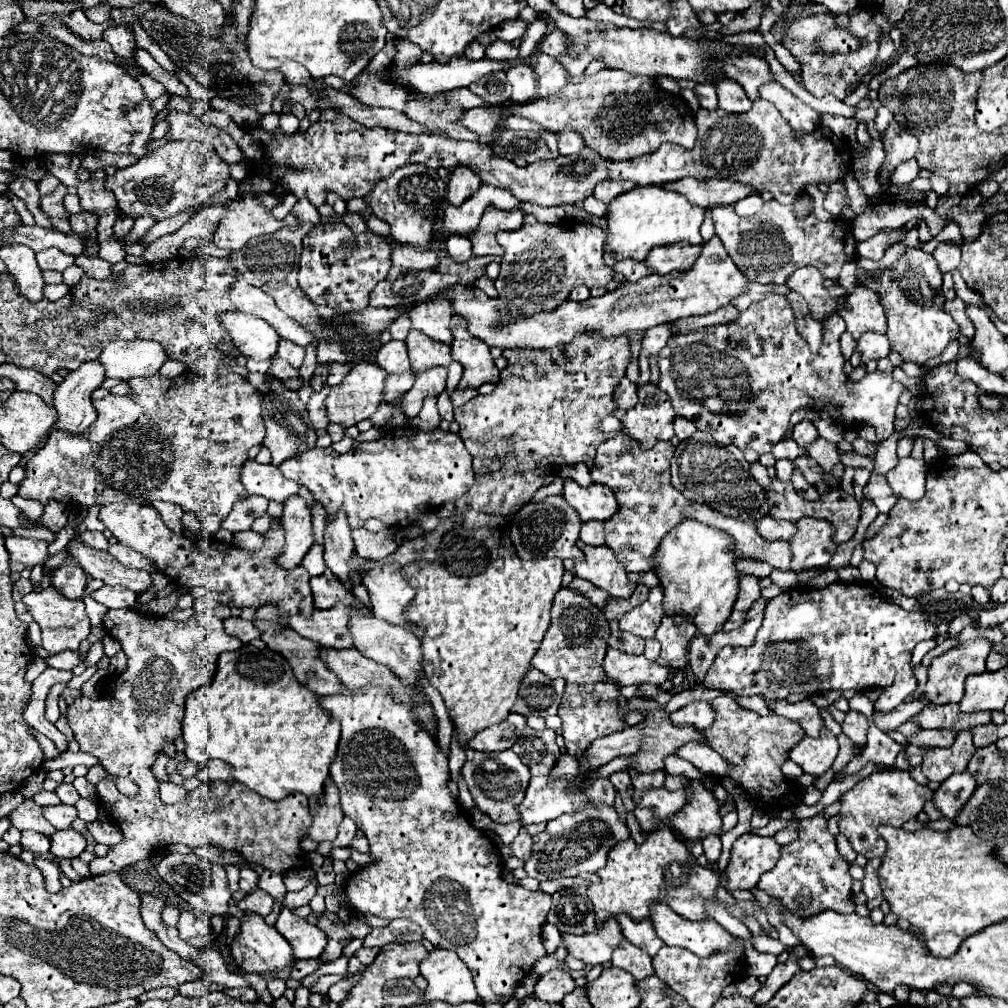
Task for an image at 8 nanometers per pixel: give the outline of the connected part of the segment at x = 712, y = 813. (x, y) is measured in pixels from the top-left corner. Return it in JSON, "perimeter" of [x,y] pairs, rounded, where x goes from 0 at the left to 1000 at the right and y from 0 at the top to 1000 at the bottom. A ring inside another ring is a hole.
{"perimeter":[[[686,775],[684,779],[688,783],[688,793],[684,799],[680,799],[680,803],[668,809],[666,818],[670,824],[686,836],[703,828],[717,828],[717,816],[713,809],[715,799],[711,793],[693,775]]]}

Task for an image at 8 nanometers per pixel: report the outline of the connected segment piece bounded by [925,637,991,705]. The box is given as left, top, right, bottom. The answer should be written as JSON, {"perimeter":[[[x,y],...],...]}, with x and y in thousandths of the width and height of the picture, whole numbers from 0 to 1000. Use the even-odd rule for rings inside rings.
{"perimeter":[[[967,632],[963,636],[957,636],[936,650],[928,652],[924,662],[922,662],[922,676],[918,682],[918,691],[928,697],[928,699],[938,699],[938,697],[951,697],[955,691],[955,678],[961,670],[975,668],[977,666],[977,654],[983,646],[983,634],[979,632]]]}

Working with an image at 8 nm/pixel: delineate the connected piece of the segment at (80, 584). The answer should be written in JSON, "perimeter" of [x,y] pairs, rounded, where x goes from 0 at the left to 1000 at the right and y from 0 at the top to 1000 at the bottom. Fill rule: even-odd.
{"perimeter":[[[63,561],[53,566],[53,582],[57,582],[64,592],[72,596],[82,594],[86,582],[84,566],[80,566],[76,561]]]}

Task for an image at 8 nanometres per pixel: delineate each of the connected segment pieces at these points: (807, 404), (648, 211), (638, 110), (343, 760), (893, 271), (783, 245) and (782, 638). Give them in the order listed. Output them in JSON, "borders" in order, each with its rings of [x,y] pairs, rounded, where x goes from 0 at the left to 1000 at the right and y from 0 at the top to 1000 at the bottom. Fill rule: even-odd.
{"borders":[[[[767,291],[735,309],[731,318],[711,324],[695,324],[680,332],[668,332],[650,354],[654,364],[652,384],[664,392],[672,412],[688,418],[691,426],[705,430],[709,438],[717,441],[729,441],[735,447],[745,445],[753,451],[763,449],[763,445],[781,432],[783,414],[791,406],[805,406],[811,401],[828,402],[830,412],[826,416],[838,426],[864,422],[868,424],[872,436],[880,436],[888,428],[888,406],[898,384],[888,378],[884,370],[876,370],[872,366],[860,370],[852,378],[846,378],[836,366],[836,352],[832,348],[834,330],[838,330],[838,318],[834,318],[830,311],[822,313],[816,318],[816,340],[813,348],[807,350],[799,334],[795,334],[795,330],[789,326],[789,311],[783,299],[777,293]]],[[[656,184],[630,186],[622,191],[616,191],[612,199],[604,201],[604,207],[600,213],[604,219],[602,245],[612,253],[612,259],[622,255],[630,259],[638,259],[644,247],[650,243],[664,243],[672,239],[695,243],[697,237],[693,233],[693,225],[695,225],[697,213],[699,213],[699,207],[684,201],[676,191],[664,189]]],[[[598,68],[572,84],[561,84],[553,96],[497,104],[497,114],[513,114],[533,120],[539,128],[549,132],[557,132],[557,128],[568,128],[570,132],[576,132],[584,148],[608,160],[630,158],[634,154],[648,152],[660,140],[686,148],[691,138],[688,112],[678,96],[652,88],[644,76],[632,76],[620,70],[604,68]]],[[[366,682],[360,686],[348,686],[344,684],[338,689],[326,689],[326,691],[318,691],[318,701],[324,703],[336,717],[338,717],[338,733],[336,733],[336,743],[334,743],[334,753],[328,759],[328,773],[332,775],[332,779],[336,781],[338,787],[338,803],[340,807],[352,814],[352,818],[362,826],[362,830],[366,832],[366,848],[368,848],[368,856],[358,860],[356,864],[348,866],[344,876],[342,876],[342,888],[344,888],[344,896],[350,904],[354,906],[368,906],[374,910],[382,910],[382,912],[406,912],[412,914],[418,920],[420,932],[428,934],[430,939],[434,941],[443,941],[455,947],[455,951],[465,959],[465,963],[469,965],[469,973],[475,985],[477,993],[505,993],[509,989],[509,979],[515,977],[525,965],[527,965],[527,957],[541,947],[541,939],[537,934],[537,920],[541,916],[541,908],[547,900],[547,888],[537,886],[537,884],[523,884],[517,878],[511,876],[503,876],[499,872],[499,858],[497,858],[497,850],[495,850],[495,842],[493,838],[475,822],[471,822],[463,811],[463,807],[455,801],[453,793],[447,789],[445,785],[445,761],[443,761],[443,751],[441,747],[438,747],[438,743],[434,741],[434,735],[430,731],[426,731],[426,727],[422,727],[420,723],[416,723],[410,705],[406,703],[406,699],[394,699],[386,688],[386,684],[382,682]]],[[[900,247],[900,251],[886,261],[882,267],[872,267],[868,271],[850,269],[852,283],[866,287],[880,307],[880,336],[884,346],[890,348],[898,360],[908,360],[912,364],[920,362],[922,356],[932,354],[941,338],[951,334],[947,318],[936,307],[934,291],[934,269],[924,251],[914,247]]],[[[761,199],[757,209],[747,215],[731,215],[727,203],[715,203],[707,207],[709,231],[717,239],[721,251],[731,265],[749,281],[777,283],[793,265],[811,265],[820,277],[830,279],[836,261],[850,257],[850,237],[846,235],[844,221],[838,217],[813,219],[809,211],[799,217],[791,217],[787,203],[775,203],[773,199]]],[[[824,578],[822,582],[818,584],[809,584],[809,586],[803,586],[803,588],[793,588],[793,586],[781,586],[781,588],[775,588],[773,592],[765,594],[759,602],[759,614],[757,614],[757,620],[755,624],[751,626],[751,632],[749,632],[749,638],[745,642],[719,642],[713,646],[713,650],[709,652],[705,664],[701,666],[701,672],[697,674],[697,680],[701,684],[715,684],[715,686],[729,686],[731,689],[735,691],[741,691],[741,689],[757,689],[759,693],[767,691],[767,695],[773,695],[773,693],[779,693],[783,688],[801,688],[801,689],[807,689],[807,688],[818,688],[822,684],[846,684],[846,686],[858,686],[858,684],[864,684],[864,682],[882,682],[888,674],[888,664],[884,660],[884,652],[896,648],[896,646],[906,646],[906,642],[916,636],[916,634],[926,634],[928,632],[928,620],[924,620],[920,616],[920,612],[912,606],[898,606],[894,604],[892,600],[888,598],[882,598],[876,594],[876,590],[858,580],[858,578]]]]}

